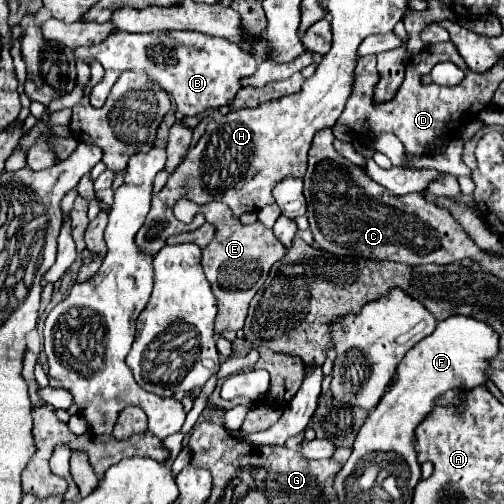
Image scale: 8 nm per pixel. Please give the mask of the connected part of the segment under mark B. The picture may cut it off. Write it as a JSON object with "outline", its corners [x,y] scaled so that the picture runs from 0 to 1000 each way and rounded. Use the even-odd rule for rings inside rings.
{"outline":[[[224,60],[200,87],[153,95],[149,115],[196,119],[208,135],[204,159],[181,179],[181,206],[188,214],[208,206],[208,194],[224,175],[224,167],[232,163],[232,155],[256,139],[312,163],[327,179],[327,187],[347,202],[351,218],[363,230],[391,230],[407,218],[450,210],[454,198],[474,179],[474,159],[498,151],[510,135],[510,119],[458,79],[415,71],[411,95],[395,99],[359,87],[351,75],[339,71],[339,63],[319,63],[319,60],[284,63],[284,67]]]}

